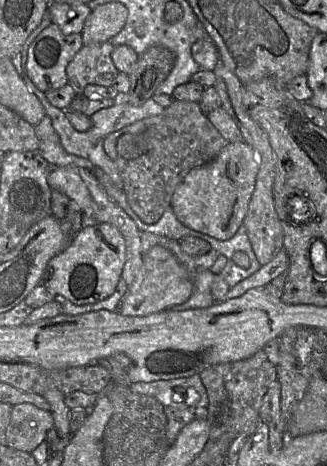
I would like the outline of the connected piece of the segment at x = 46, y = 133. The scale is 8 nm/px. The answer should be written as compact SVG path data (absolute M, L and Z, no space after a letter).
M49 116L34 126L35 134L39 140L39 150L41 155L51 165L51 167L63 167L68 165L78 166L94 172L97 167L87 158L77 156L65 151L60 142L60 138L52 126Z

